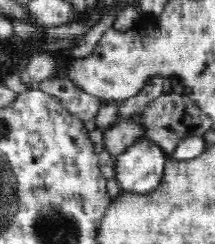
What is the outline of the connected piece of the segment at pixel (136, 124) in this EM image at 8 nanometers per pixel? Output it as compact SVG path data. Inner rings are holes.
M124 120L103 131L103 147L110 155L117 156L138 139L144 138L145 125L141 121Z

